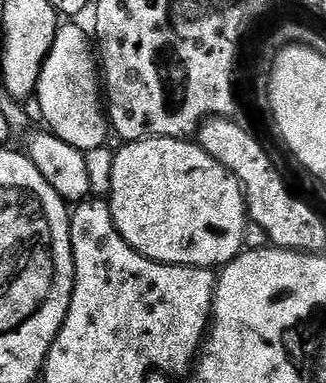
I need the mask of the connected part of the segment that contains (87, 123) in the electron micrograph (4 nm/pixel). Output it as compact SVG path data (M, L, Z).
M77 22L61 24L52 41L52 49L42 66L36 92L42 119L47 123L49 134L68 141L76 149L87 153L107 146L112 128L104 106L104 87L100 82L100 63L92 50L92 39L77 27Z

